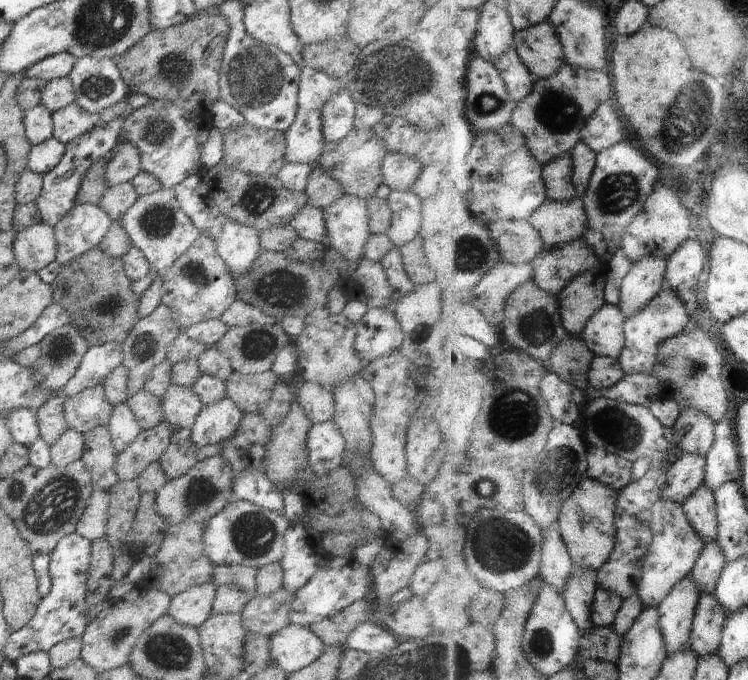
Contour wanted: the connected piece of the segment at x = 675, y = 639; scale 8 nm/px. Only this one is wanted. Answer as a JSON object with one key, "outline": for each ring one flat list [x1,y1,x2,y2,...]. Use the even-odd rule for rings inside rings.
{"outline":[[692,576,676,586,676,590,660,604,661,625,667,635,669,654,692,650,692,632,701,599,701,590]]}

